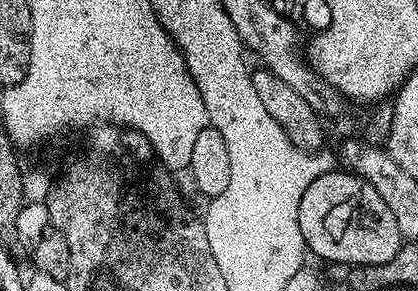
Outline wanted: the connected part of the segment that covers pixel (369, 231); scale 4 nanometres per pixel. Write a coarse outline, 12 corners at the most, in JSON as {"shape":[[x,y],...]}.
{"shape":[[327,171],[301,197],[307,250],[377,265],[401,246],[377,189]]}

